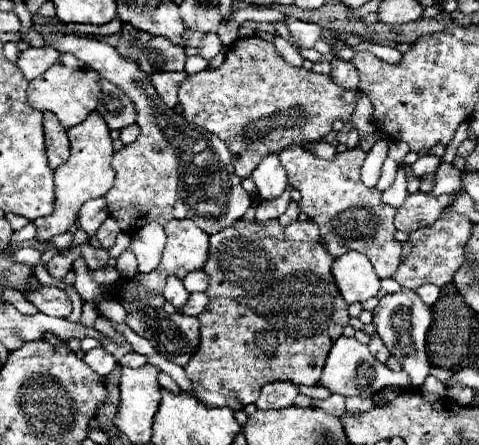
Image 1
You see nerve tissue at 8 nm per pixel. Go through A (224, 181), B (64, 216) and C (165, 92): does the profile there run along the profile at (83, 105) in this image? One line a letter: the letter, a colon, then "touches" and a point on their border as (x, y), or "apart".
A: touches (84, 62)
B: touches (82, 121)
C: apart

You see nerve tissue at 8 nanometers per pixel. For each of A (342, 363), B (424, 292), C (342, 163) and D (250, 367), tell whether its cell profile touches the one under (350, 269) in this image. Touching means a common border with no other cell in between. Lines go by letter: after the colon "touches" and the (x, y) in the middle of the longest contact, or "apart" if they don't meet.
A: apart
B: apart
C: touches (367, 259)
D: touches (336, 285)

